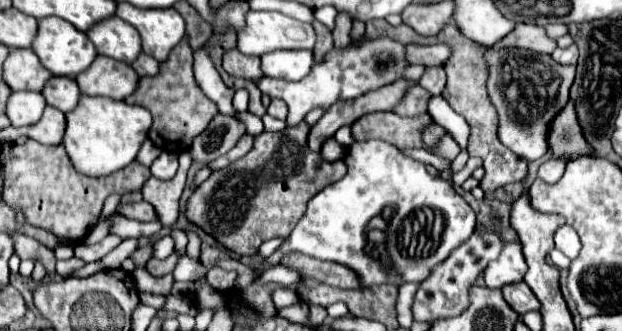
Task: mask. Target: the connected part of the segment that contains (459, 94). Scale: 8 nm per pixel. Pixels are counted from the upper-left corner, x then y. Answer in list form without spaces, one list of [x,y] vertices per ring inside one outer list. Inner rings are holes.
[[[373,20],[367,22],[367,32],[363,38],[381,38],[381,36],[389,36],[401,44],[447,44],[451,48],[451,56],[445,62],[445,72],[447,72],[447,84],[443,90],[443,98],[451,104],[451,108],[455,112],[459,112],[467,124],[471,126],[471,136],[469,136],[469,156],[479,156],[483,158],[483,168],[485,168],[485,178],[481,180],[481,188],[489,194],[495,192],[497,188],[509,184],[509,182],[517,182],[521,178],[525,178],[527,174],[527,162],[523,158],[517,158],[513,152],[509,152],[497,138],[497,112],[493,108],[493,104],[489,102],[487,90],[485,90],[485,82],[487,82],[487,64],[483,60],[483,50],[469,38],[465,38],[459,28],[455,24],[447,24],[441,34],[433,36],[433,38],[421,38],[417,36],[417,32],[413,32],[409,26],[401,24],[397,28],[389,26],[385,20]]]

